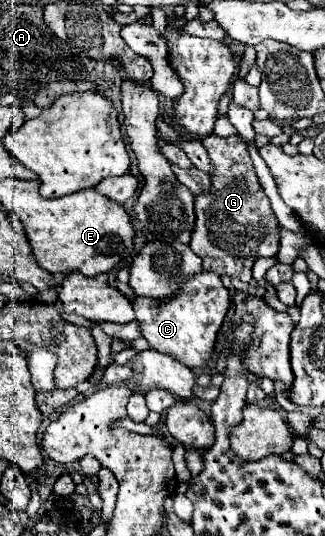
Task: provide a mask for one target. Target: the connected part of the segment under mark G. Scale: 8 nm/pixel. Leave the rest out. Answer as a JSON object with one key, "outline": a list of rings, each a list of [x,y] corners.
{"outline":[[[208,135],[202,139],[202,145],[206,147],[214,169],[210,173],[210,191],[196,195],[194,201],[196,225],[190,249],[202,259],[204,271],[250,281],[250,269],[256,259],[278,255],[282,227],[278,225],[270,201],[258,181],[248,143],[238,135]]]}

